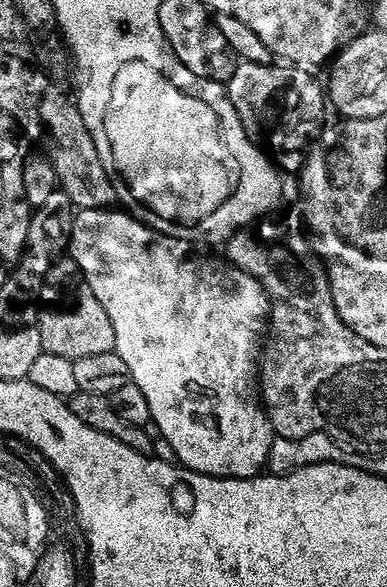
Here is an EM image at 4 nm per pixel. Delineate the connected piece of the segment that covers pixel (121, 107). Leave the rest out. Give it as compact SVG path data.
M128 62L126 66L121 66L119 72L113 81L111 88L111 100L105 109L105 136L104 141L111 144L111 152L109 153L113 166L117 166L123 172L124 178L132 182L133 189L137 190L137 194L141 194L141 198L145 198L149 202L151 194L157 194L157 202L159 208L163 210L165 204L169 204L169 196L175 198L175 214L169 214L172 220L179 218L195 218L201 217L201 214L208 213L209 210L216 206L226 196L231 196L229 193L229 173L231 168L227 164L227 151L222 149L222 142L219 141L219 132L217 131L217 121L214 113L207 108L207 104L203 104L203 100L199 100L195 96L191 96L187 92L183 92L179 88L175 88L175 84L171 84L171 80L167 80L157 70L151 68L151 64L146 62Z

